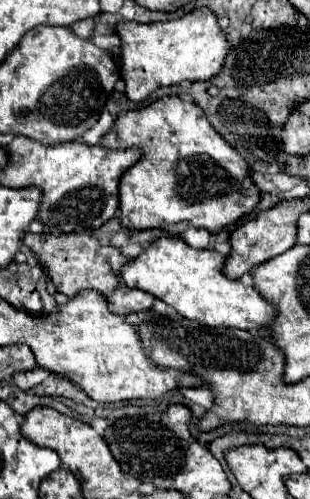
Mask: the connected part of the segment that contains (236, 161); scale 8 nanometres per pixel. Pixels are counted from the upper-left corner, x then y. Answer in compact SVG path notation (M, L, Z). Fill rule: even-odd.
M164 96L142 110L120 112L114 130L122 146L138 146L144 152L140 162L128 168L120 182L120 222L126 228L162 228L174 236L180 236L188 226L194 226L218 234L258 206L262 192L250 178L250 166L246 166L246 160L238 154L238 150L234 150L210 126L204 110L198 104L186 102L178 96Z

